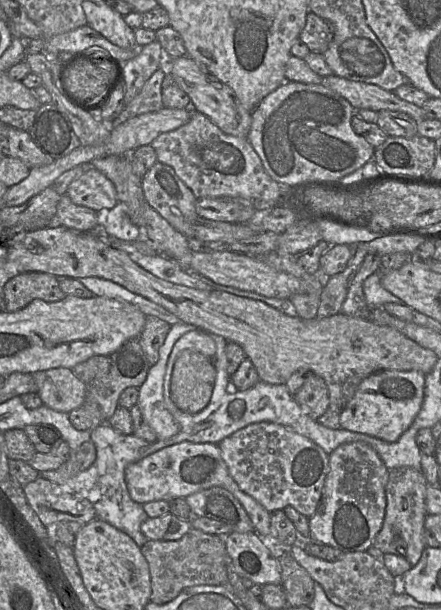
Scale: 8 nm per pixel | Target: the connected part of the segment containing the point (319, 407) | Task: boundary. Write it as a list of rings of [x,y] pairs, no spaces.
[[[312,373],[293,395],[307,414],[317,420],[329,407],[329,394],[325,381]]]

